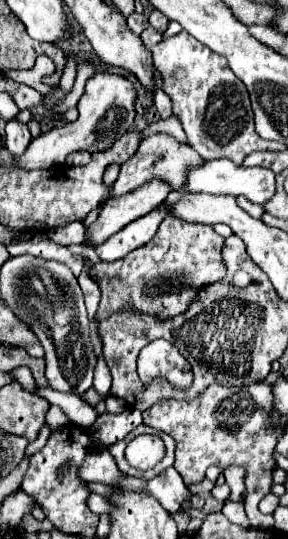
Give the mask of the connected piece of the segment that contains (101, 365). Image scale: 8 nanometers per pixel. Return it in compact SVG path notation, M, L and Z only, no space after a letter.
M99 356L99 362L97 362L97 368L95 368L93 388L95 388L101 396L107 396L107 394L109 394L109 388L111 388L111 374L109 374L109 368L107 368L103 356Z

